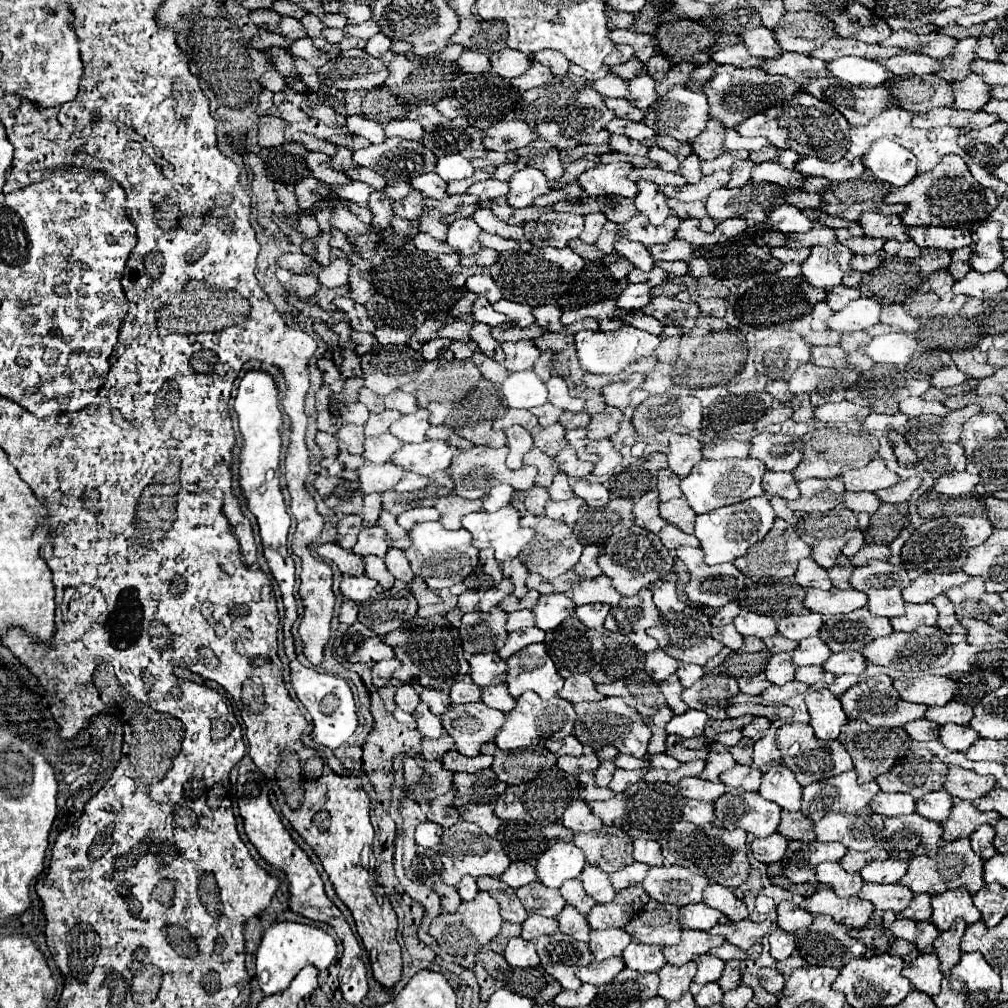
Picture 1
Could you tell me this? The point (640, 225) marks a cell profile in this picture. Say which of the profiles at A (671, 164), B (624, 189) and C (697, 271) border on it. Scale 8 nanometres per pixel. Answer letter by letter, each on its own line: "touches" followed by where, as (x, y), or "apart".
A: apart
B: apart
C: apart

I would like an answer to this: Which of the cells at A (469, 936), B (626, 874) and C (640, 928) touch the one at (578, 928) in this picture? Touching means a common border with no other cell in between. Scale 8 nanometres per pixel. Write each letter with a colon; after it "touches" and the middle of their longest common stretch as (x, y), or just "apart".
A: apart
B: apart
C: apart

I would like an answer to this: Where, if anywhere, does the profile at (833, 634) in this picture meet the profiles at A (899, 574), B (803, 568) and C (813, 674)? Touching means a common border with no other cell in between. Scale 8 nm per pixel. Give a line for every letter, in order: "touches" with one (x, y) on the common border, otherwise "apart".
A: touches (877, 615)
B: apart
C: apart

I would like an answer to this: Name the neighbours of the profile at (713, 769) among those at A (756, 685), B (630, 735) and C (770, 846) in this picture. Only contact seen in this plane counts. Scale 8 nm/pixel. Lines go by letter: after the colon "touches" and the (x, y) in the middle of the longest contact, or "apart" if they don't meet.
A: apart
B: apart
C: apart

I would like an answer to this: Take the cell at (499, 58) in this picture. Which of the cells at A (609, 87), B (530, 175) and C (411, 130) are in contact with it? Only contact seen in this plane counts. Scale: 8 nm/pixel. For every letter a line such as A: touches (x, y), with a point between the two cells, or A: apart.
A: apart
B: apart
C: apart

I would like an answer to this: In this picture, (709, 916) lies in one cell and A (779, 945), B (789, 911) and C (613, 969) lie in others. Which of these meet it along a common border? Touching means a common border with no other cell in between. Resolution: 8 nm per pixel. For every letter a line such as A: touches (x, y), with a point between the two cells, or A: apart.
A: apart
B: apart
C: apart

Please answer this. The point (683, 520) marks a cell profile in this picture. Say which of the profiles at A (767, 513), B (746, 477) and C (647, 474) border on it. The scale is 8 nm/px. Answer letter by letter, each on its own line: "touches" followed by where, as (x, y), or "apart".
A: touches (694, 524)
B: touches (690, 506)
C: apart

